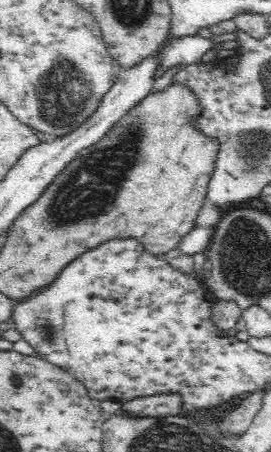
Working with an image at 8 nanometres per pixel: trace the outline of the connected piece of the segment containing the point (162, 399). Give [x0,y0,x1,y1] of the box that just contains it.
[120,391,183,419]

